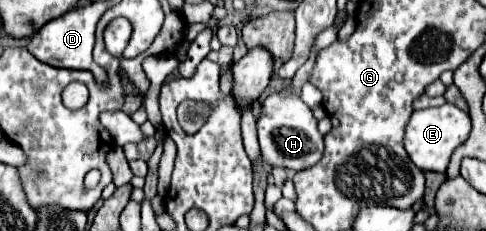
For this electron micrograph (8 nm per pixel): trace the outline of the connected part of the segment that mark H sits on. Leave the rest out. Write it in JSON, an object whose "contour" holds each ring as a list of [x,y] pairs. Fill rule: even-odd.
{"contour":[[[333,22],[327,30],[319,32],[319,36],[315,36],[315,42],[311,46],[311,54],[309,54],[307,62],[295,72],[295,76],[291,78],[291,84],[285,90],[275,92],[275,94],[265,98],[263,108],[261,108],[261,116],[257,120],[259,144],[261,144],[265,164],[281,166],[281,168],[297,172],[297,170],[303,170],[303,168],[317,164],[323,158],[323,150],[325,150],[323,134],[317,130],[317,118],[313,116],[311,108],[301,100],[299,92],[301,92],[301,86],[305,82],[309,82],[309,76],[311,76],[311,70],[315,66],[315,58],[317,58],[319,50],[327,48],[329,44],[333,44],[337,40],[337,30],[339,30],[339,24]]]}

